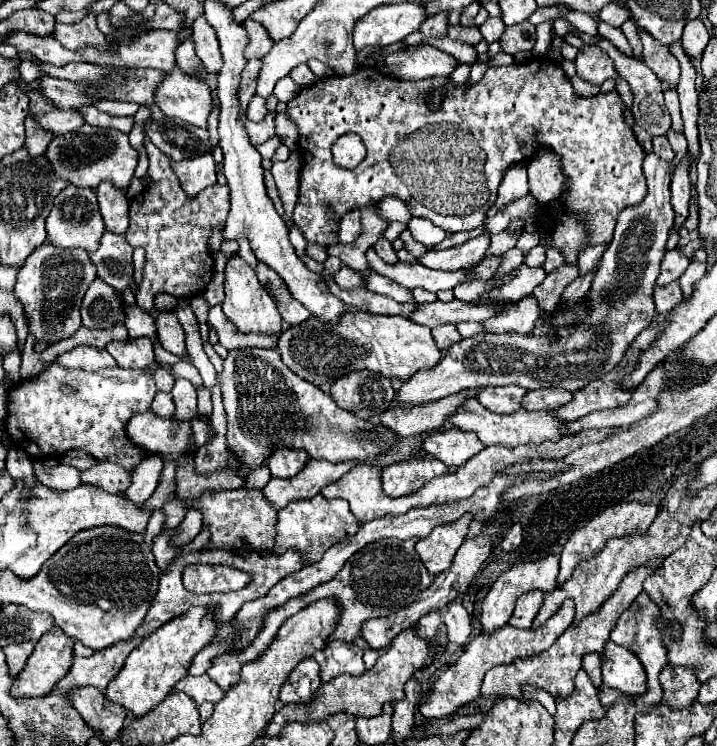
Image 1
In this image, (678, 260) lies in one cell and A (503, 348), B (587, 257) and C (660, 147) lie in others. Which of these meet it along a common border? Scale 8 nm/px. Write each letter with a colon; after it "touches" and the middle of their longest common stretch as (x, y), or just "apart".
A: touches (659, 268)
B: apart
C: apart

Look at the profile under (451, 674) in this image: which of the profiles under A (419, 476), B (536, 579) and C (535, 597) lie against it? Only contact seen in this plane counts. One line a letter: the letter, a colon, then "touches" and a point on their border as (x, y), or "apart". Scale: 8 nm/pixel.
A: apart
B: touches (494, 631)
C: touches (519, 627)

